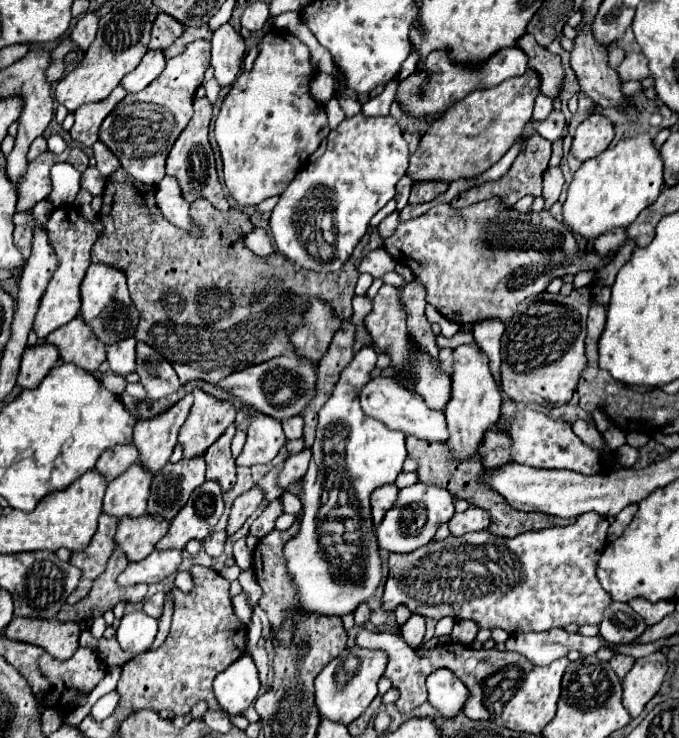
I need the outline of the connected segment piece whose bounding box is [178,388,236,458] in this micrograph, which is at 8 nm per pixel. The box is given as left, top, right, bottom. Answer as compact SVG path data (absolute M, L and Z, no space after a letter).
M194 388L194 404L188 420L180 428L178 442L184 446L184 458L204 454L214 440L234 422L236 408L228 400L218 400L212 394Z

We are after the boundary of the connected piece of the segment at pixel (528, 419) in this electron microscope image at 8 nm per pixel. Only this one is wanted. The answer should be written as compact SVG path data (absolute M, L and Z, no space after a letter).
M520 410L508 428L512 436L512 460L532 468L566 468L580 474L596 474L604 470L602 456L586 446L570 428L570 424L562 420L552 420L542 412Z

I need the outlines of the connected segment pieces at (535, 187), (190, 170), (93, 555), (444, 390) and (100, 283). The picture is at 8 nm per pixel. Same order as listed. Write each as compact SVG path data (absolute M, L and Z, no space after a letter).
M534 134L534 136L528 140L528 144L526 144L526 152L520 154L520 156L514 160L512 168L506 172L504 178L500 178L500 180L496 180L496 182L484 182L484 184L474 186L474 188L470 188L470 190L466 190L466 192L460 192L450 204L452 204L454 208L466 208L466 206L470 206L470 204L474 204L474 202L488 200L488 198L492 198L492 196L500 196L500 198L504 200L504 204L514 206L514 204L516 204L520 198L524 198L526 194L542 196L542 176L544 176L544 170L548 168L548 160L550 160L550 142L544 140L542 136Z
M198 98L194 100L194 114L188 122L188 126L182 130L182 134L178 136L176 144L172 146L170 154L168 154L168 162L166 162L166 172L170 176L176 176L180 182L180 188L184 192L184 198L188 204L192 204L192 200L204 196L208 198L218 210L228 210L230 204L226 200L224 188L218 182L218 174L216 174L216 162L214 162L214 154L208 142L208 124L212 118L212 106L206 98Z
M102 514L98 530L96 530L92 542L88 544L88 548L82 554L80 552L72 554L70 564L80 568L82 578L80 578L78 588L68 596L68 604L76 604L78 600L82 600L90 592L90 588L92 588L90 584L94 582L94 578L98 578L104 572L108 558L116 550L116 540L114 540L116 528L118 528L118 520L114 516Z
M384 284L378 294L374 296L374 308L372 312L364 318L364 324L366 324L366 330L368 334L372 336L374 344L378 348L384 350L384 354L390 356L392 360L392 368L400 370L400 368L408 368L408 372L396 372L396 378L398 378L398 384L420 394L424 398L424 402L428 404L428 408L432 410L444 410L444 406L450 402L450 394L452 394L452 378L450 374L446 374L442 370L442 362L440 360L432 360L426 350L418 348L414 344L414 340L410 338L408 334L408 326L406 326L406 306L402 302L402 298L398 296L398 288L396 286L390 286L390 284Z
M92 264L86 272L86 278L82 282L82 308L80 314L84 316L84 320L92 326L92 330L96 332L96 336L100 340L104 340L106 344L114 344L116 340L124 338L124 336L132 336L138 324L138 312L130 300L130 292L128 292L128 284L126 284L126 274L120 268L108 266L108 264Z

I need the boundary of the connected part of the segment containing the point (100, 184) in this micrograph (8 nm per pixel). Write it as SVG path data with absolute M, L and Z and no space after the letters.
M86 168L86 170L82 172L80 186L82 186L84 190L88 190L92 196L98 196L98 194L102 194L102 190L104 190L104 176L102 176L96 168Z

